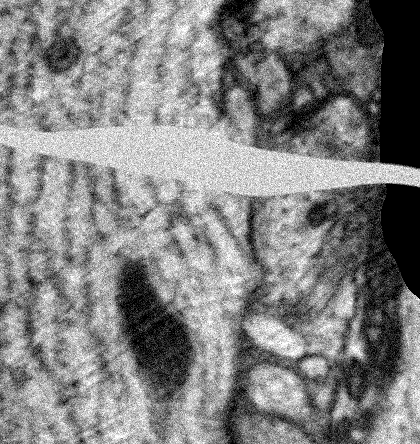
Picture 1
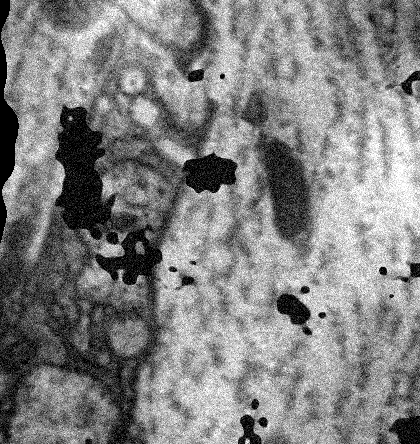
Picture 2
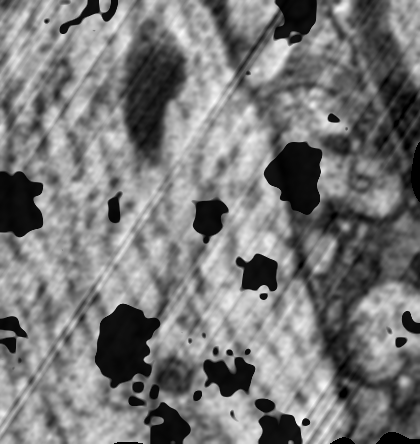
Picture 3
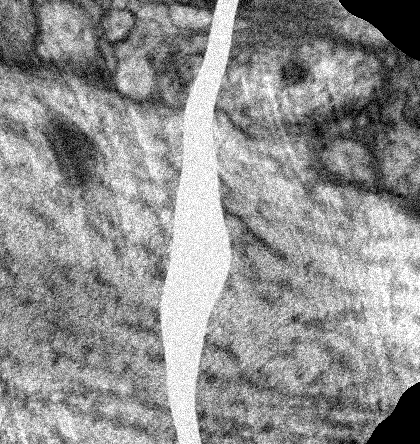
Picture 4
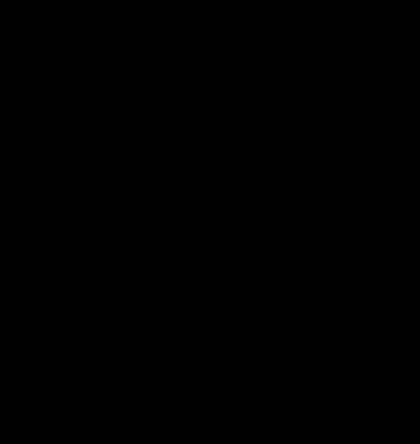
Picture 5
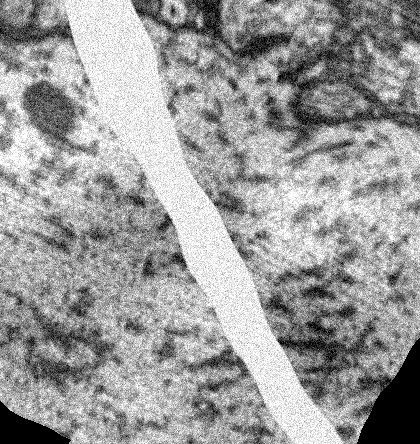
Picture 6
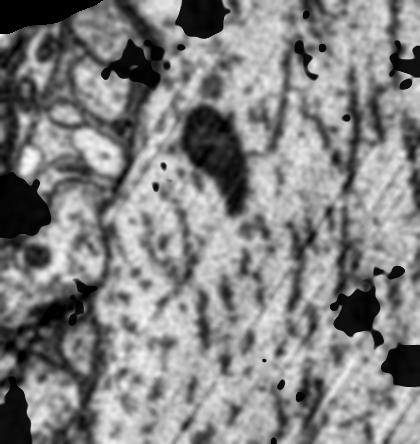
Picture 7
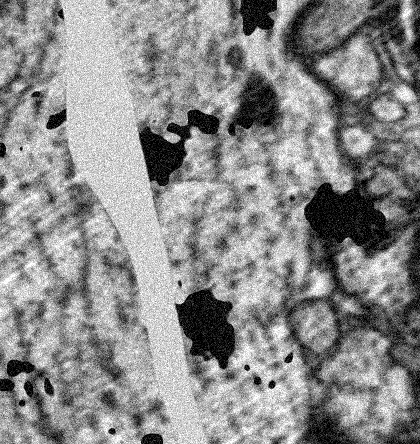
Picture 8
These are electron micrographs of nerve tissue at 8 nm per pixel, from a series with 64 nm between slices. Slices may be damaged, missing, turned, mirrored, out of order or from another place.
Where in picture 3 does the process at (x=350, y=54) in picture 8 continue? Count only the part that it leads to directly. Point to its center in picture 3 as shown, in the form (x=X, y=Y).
(x=253, y=3)

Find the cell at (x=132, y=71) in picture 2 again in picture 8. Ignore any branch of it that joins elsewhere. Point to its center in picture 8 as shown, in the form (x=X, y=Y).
(x=387, y=109)

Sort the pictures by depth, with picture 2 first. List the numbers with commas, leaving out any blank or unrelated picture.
2, 3, 1, 7, 4, 6, 8

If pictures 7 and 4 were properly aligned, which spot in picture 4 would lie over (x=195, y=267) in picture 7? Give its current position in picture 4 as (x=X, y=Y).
(x=230, y=217)

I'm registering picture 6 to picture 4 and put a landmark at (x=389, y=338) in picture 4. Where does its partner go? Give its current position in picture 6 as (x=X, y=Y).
(x=399, y=274)

